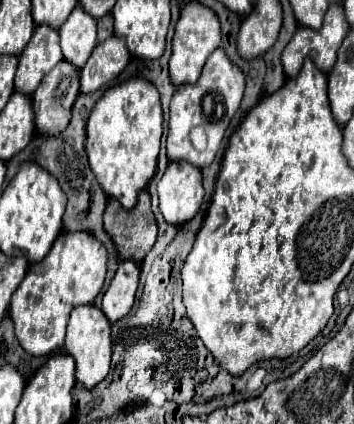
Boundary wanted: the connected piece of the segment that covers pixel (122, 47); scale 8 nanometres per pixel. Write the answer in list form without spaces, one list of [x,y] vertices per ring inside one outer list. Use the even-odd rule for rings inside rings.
[[[110,37],[98,43],[88,63],[80,69],[80,93],[94,93],[110,79],[118,77],[126,67],[128,59],[130,53],[122,39]]]

